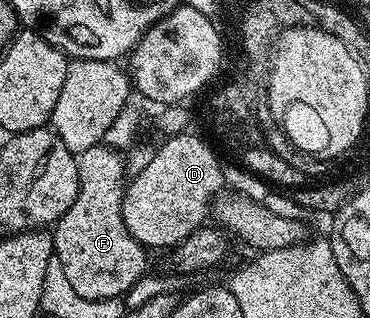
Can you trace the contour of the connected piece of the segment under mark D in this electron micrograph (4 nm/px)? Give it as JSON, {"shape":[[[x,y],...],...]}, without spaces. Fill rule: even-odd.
{"shape":[[[180,134],[177,136],[167,136],[164,139],[164,144],[152,154],[147,160],[147,165],[136,174],[135,177],[130,177],[129,183],[126,185],[123,194],[123,221],[129,230],[129,234],[133,234],[133,238],[137,243],[142,244],[148,250],[154,248],[164,248],[170,250],[175,245],[180,244],[185,238],[189,238],[189,234],[193,234],[198,228],[204,227],[208,223],[209,213],[213,208],[213,201],[224,191],[223,188],[223,168],[219,165],[219,160],[215,157],[215,152],[202,140],[199,136],[191,136],[192,134]]]}

